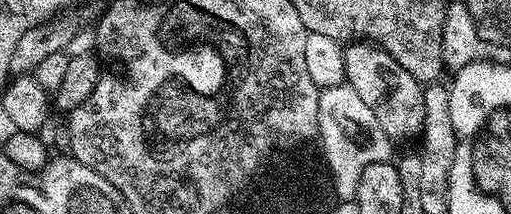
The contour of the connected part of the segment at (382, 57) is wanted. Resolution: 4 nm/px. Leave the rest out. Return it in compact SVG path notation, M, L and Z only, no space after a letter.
M356 41L348 44L343 50L344 75L346 84L361 95L361 100L377 115L377 123L381 123L381 131L390 137L392 142L399 143L402 137L418 138L423 132L424 86L393 55L367 41Z

